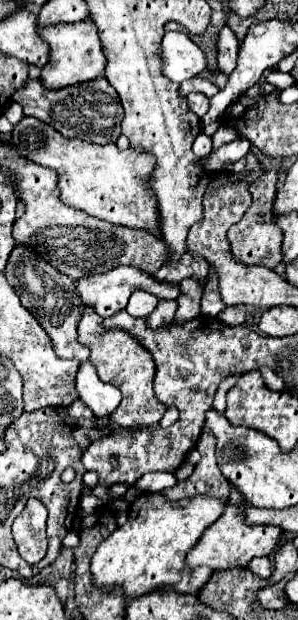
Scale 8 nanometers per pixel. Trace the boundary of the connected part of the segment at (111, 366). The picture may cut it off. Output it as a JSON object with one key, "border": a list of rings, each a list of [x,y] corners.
{"border":[[[85,308],[83,318],[79,322],[79,342],[85,344],[91,350],[91,362],[97,368],[97,374],[103,382],[109,382],[117,386],[123,394],[121,404],[117,410],[109,416],[115,424],[121,428],[149,428],[157,426],[157,422],[163,418],[167,406],[163,406],[153,392],[153,376],[155,376],[155,362],[153,356],[139,344],[137,338],[133,338],[125,330],[111,330],[103,326],[103,318],[93,312],[93,308]]]}

